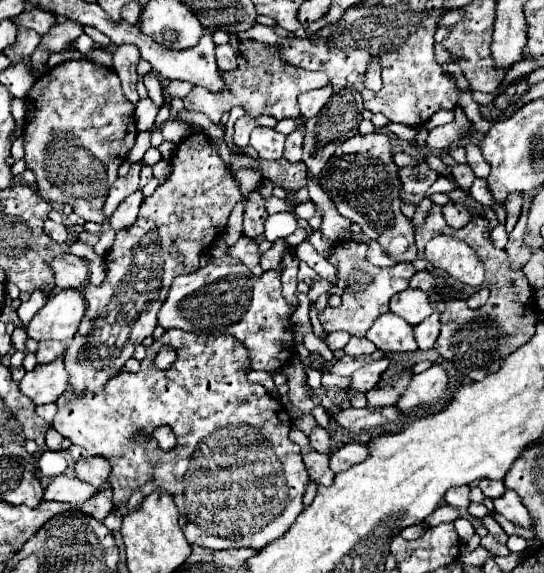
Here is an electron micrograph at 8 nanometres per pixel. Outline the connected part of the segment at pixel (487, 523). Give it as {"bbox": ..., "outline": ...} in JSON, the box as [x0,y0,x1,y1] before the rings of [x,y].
{"bbox":[480,515,508,545],"outline":[[[488,515],[488,517],[484,517],[484,519],[480,519],[480,523],[488,529],[488,533],[490,533],[490,535],[500,543],[500,545],[506,545],[508,535],[504,533],[504,529],[502,529],[502,527],[500,527],[500,525],[490,517],[490,515]]]}

